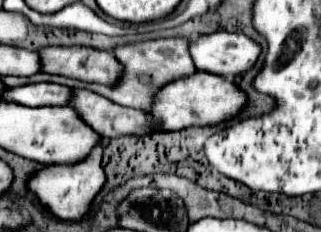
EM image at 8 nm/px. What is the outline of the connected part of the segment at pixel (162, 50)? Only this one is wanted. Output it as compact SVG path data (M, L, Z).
M155 39L155 41L127 43L127 45L119 45L119 47L111 49L117 53L117 63L123 67L123 73L115 85L83 83L83 81L75 81L75 79L55 79L55 83L67 85L71 89L83 87L83 89L95 91L117 105L135 107L135 109L149 109L151 97L157 89L161 89L165 83L169 83L177 77L185 77L189 73L195 73L195 67L193 67L189 51L187 51L187 43L189 43L189 39Z

